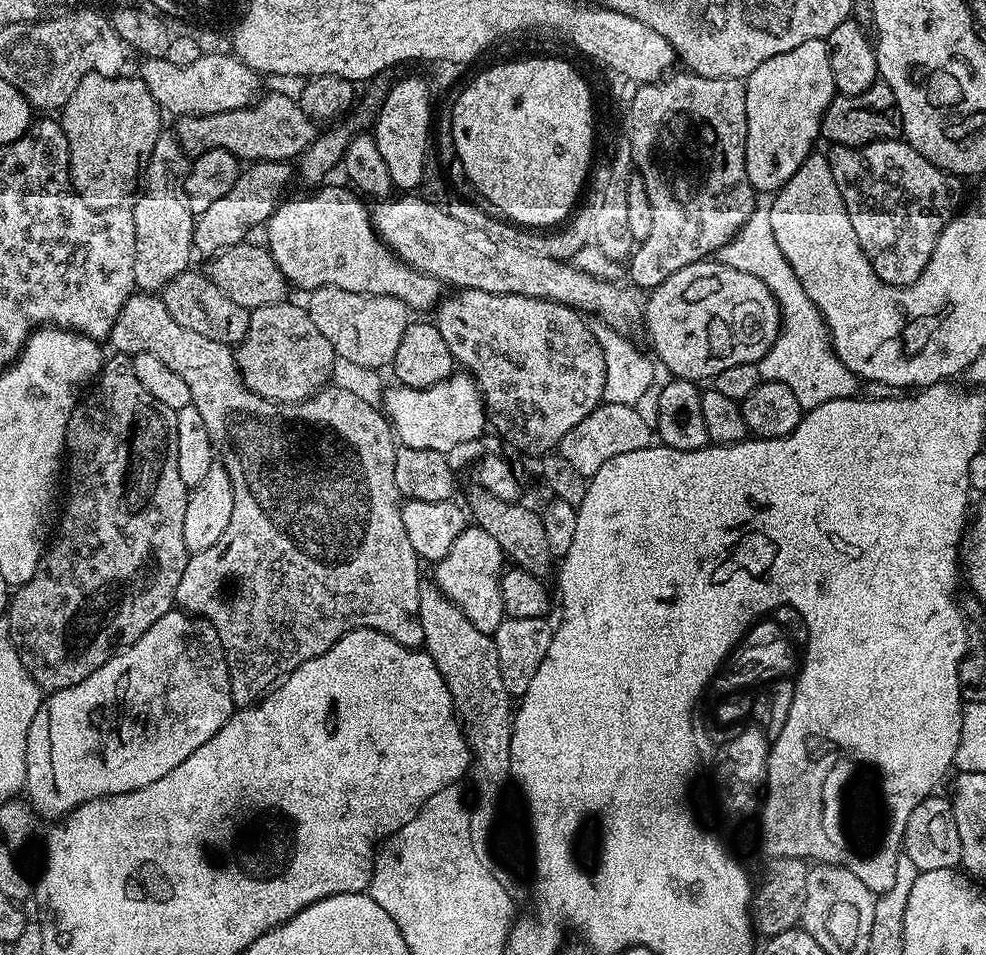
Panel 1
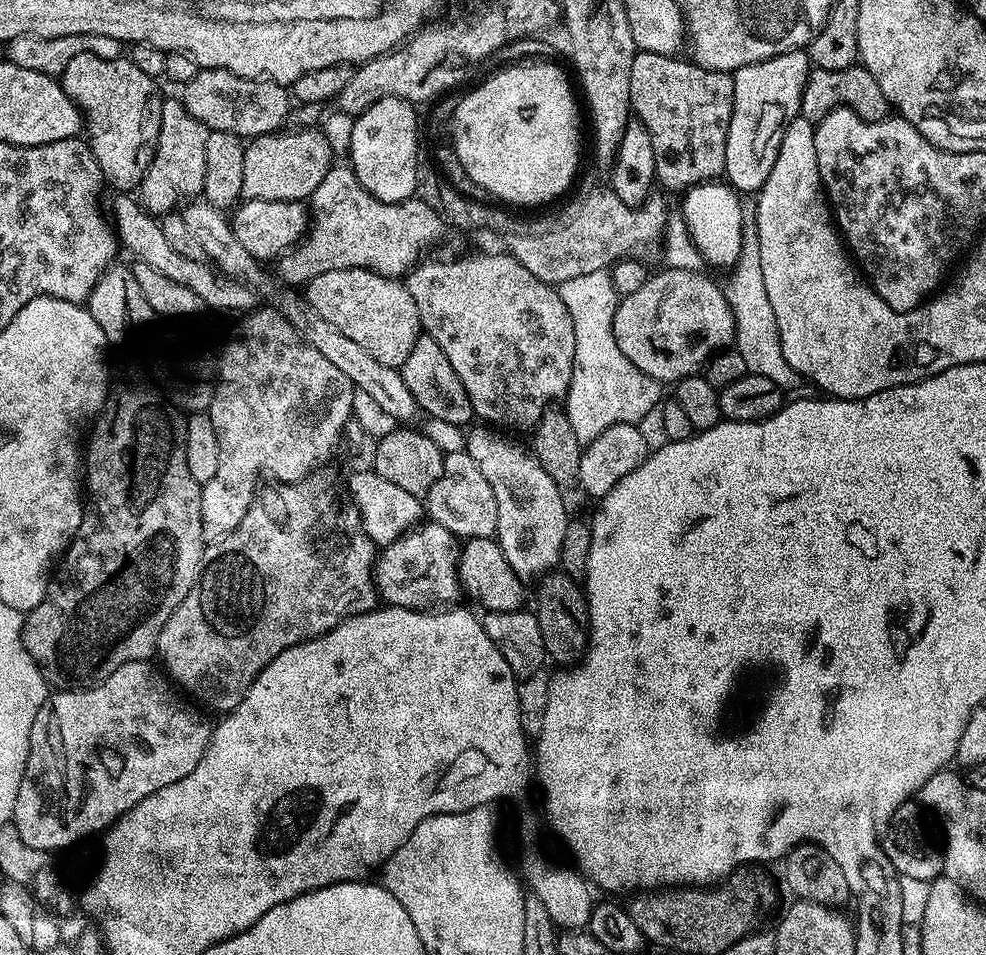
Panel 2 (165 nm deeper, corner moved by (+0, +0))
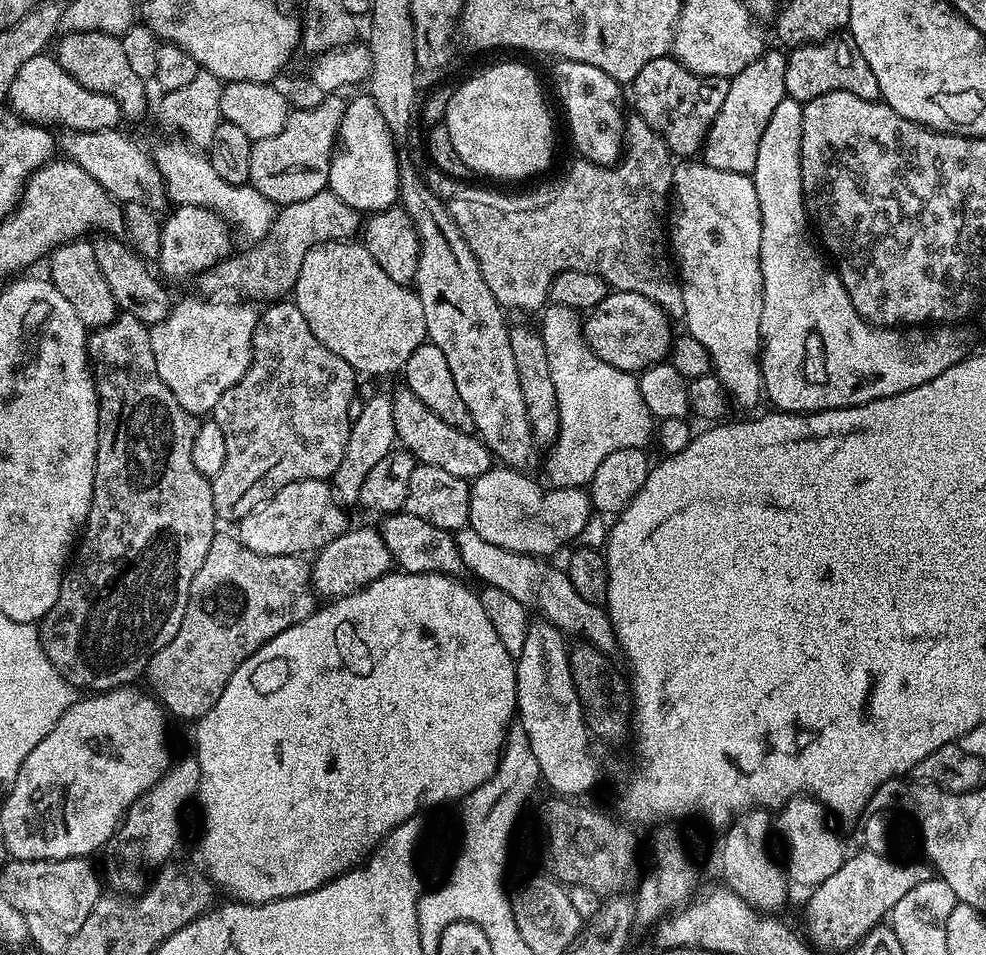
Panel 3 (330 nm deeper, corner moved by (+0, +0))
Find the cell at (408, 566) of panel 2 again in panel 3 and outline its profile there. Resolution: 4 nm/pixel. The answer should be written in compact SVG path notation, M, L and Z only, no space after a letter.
M349 527L348 531L319 549L315 556L316 561L313 559L310 564L312 569L310 583L321 597L328 596L324 598L349 596L351 592L365 588L370 582L387 576L394 568L390 550L386 550L386 542L382 542L379 531L375 527Z

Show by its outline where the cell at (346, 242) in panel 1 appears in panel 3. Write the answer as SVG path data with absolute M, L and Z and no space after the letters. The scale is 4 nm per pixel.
M182 204L171 209L168 217L163 217L160 229L160 263L161 277L169 276L172 280L180 280L183 276L195 277L206 268L213 268L233 251L233 229L219 212L211 212L208 208L199 208Z

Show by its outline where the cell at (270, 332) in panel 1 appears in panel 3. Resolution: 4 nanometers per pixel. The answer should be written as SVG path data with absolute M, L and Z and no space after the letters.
M284 298L279 302L269 303L265 308L268 309L259 313L256 322L252 339L252 361L246 374L237 384L230 386L230 390L226 390L226 394L222 394L222 398L218 398L215 408L210 413L211 419L218 422L218 427L221 428L222 434L226 438L226 462L222 462L222 470L218 470L218 474L211 477L214 510L221 521L239 522L243 516L256 511L261 504L265 504L274 494L278 494L278 490L282 490L282 486L295 480L328 480L331 478L338 470L338 462L342 462L342 454L346 454L346 442L350 438L352 429L350 413L353 411L352 400L354 401L354 397L357 395L358 374L349 364L342 362L342 358L338 358L338 354L326 350L326 346L322 346L322 342L318 342L318 338L314 338L314 330L310 330L310 326L306 326L306 318L302 318L302 310L298 310L298 306L291 299Z

